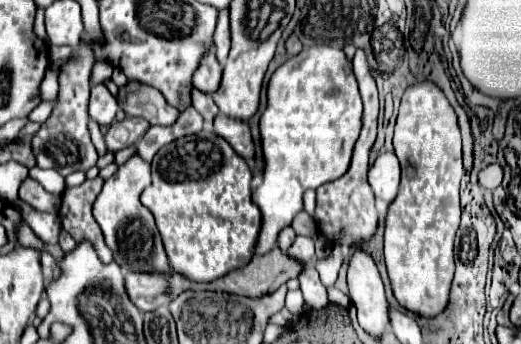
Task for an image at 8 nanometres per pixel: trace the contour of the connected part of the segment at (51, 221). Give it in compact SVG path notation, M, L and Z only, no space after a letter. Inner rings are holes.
M18 203L20 207L20 213L22 219L30 225L30 229L44 241L44 243L58 243L58 237L60 237L60 221L56 215L48 215L48 213L40 213L40 211L34 211L30 207L30 213L26 209L24 203Z

